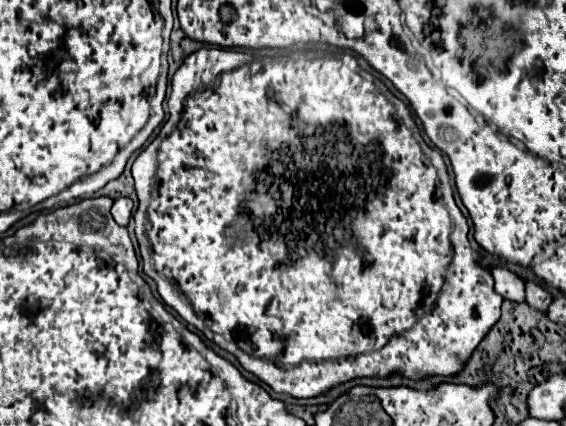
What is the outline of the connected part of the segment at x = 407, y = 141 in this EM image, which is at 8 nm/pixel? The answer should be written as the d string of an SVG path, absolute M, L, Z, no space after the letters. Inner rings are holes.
M200 48L198 52L190 54L174 74L172 96L168 100L169 117L162 125L159 135L141 151L132 164L131 173L139 199L138 209L133 217L136 224L135 235L144 260L144 272L156 280L162 300L172 306L188 324L194 324L198 330L202 330L208 340L232 352L246 370L270 384L276 392L284 392L296 398L318 396L332 386L338 386L358 376L388 376L390 372L402 372L404 376L414 380L434 374L452 376L462 368L464 360L472 354L472 350L500 318L500 306L504 298L494 292L492 274L484 270L472 256L468 242L468 222L452 198L453 189L448 182L442 153L431 146L428 152L421 149L413 136L413 129L417 125L408 105L391 92L382 92L376 86L377 80L368 72L360 72L356 58L350 54L308 60L254 58L250 62L250 58L236 52ZM439 169L444 174L442 182L438 177Z

